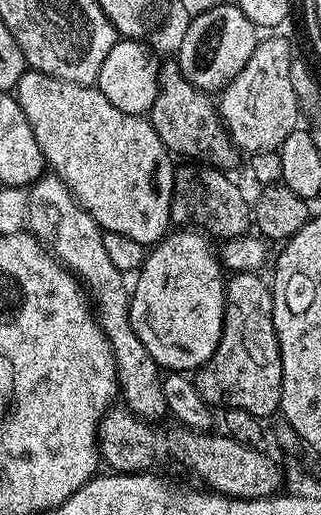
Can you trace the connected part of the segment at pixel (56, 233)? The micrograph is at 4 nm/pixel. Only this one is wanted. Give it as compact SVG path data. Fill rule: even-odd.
M47 173L28 190L26 222L30 232L48 247L54 257L81 282L94 307L97 325L111 343L115 355L118 392L124 406L137 417L157 421L165 415L166 401L162 391L161 368L151 358L143 341L135 335L130 323L130 292L121 274L103 245L103 230L90 213L73 197L73 193L56 174Z

